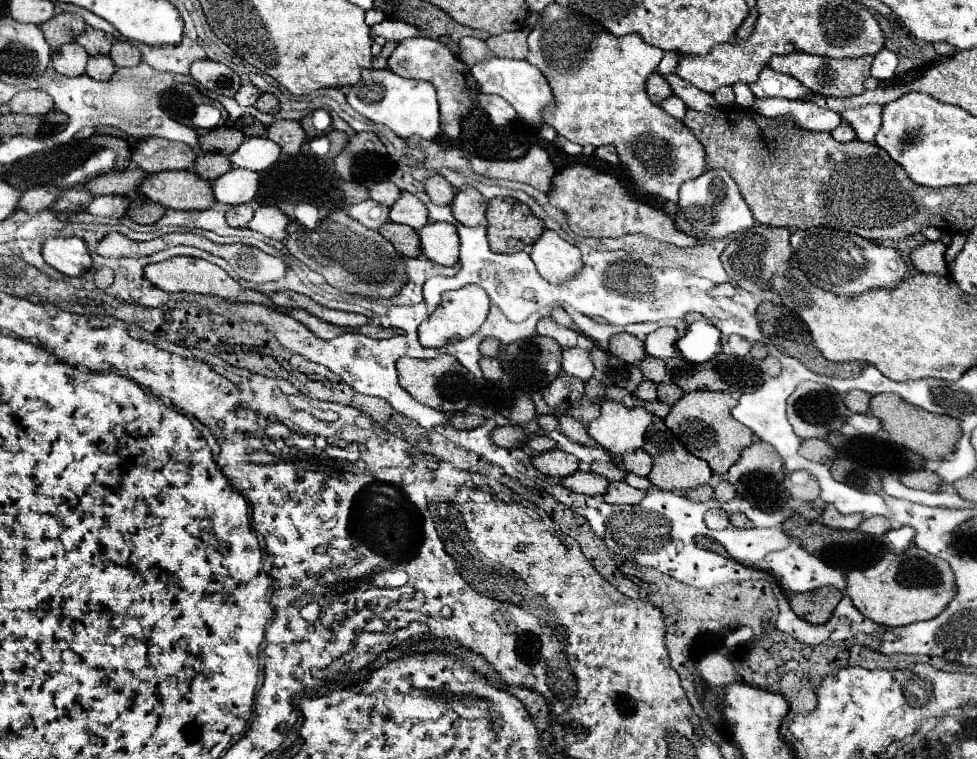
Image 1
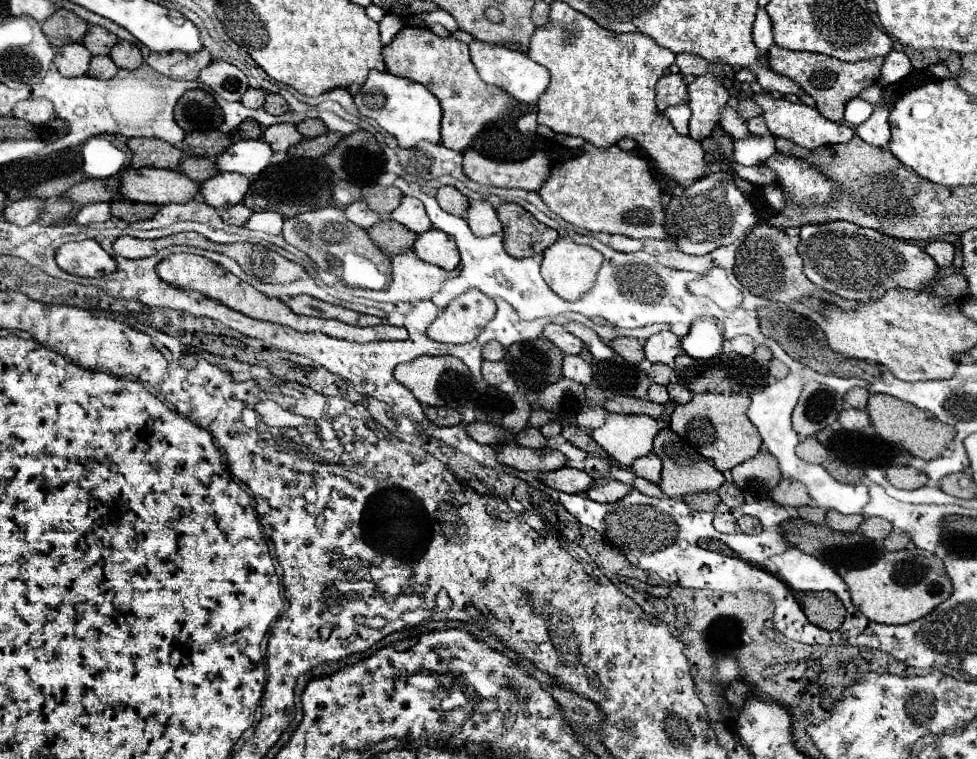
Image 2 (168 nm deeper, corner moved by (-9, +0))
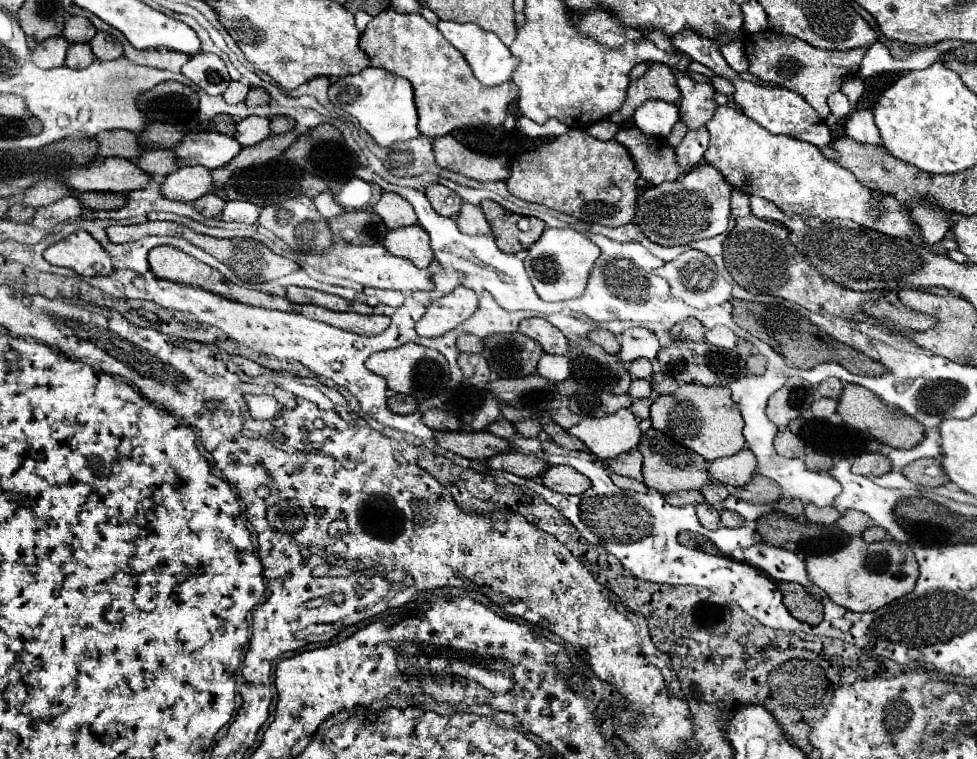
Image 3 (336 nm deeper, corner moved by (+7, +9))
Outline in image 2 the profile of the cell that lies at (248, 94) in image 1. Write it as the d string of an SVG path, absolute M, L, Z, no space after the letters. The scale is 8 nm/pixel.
M248 89L244 95L242 95L242 103L250 109L260 109L264 105L264 99L266 99L266 91L264 89Z

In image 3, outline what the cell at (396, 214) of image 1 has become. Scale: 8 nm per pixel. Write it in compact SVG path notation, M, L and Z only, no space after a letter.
M392 192L382 194L382 198L374 206L374 212L384 220L390 230L416 224L416 214L412 212L412 206L402 196L396 196Z

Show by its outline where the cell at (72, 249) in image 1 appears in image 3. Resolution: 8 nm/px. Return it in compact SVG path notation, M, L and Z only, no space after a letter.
M78 230L52 244L44 258L54 266L64 266L80 276L108 276L114 272L112 256L88 232Z

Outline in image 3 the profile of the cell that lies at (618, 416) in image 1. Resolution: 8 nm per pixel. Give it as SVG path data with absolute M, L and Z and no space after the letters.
M618 410L602 418L584 418L568 432L582 440L592 454L606 460L638 446L642 438L638 422L630 410Z

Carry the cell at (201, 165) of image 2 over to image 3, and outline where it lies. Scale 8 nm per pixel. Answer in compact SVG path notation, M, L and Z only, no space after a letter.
M146 150L140 154L136 166L146 174L170 174L178 170L178 162L172 150Z

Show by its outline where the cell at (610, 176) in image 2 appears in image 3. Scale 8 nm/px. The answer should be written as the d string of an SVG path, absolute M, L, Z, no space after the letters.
M570 130L534 152L516 156L510 162L510 176L504 182L508 192L520 200L544 204L590 224L624 226L634 218L638 176L640 174L622 144L616 140L596 140L584 130Z

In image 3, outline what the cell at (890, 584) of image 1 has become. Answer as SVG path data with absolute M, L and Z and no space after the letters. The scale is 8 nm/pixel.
M852 538L846 546L832 554L808 556L806 572L808 578L822 588L832 602L852 612L874 612L912 592L918 580L918 564L910 546L894 540L866 544L862 538Z

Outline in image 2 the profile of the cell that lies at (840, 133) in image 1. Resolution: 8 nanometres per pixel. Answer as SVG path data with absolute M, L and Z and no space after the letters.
M754 93L754 101L764 109L762 117L766 121L766 127L770 129L772 135L776 137L784 137L784 139L790 139L792 143L800 145L800 147L806 147L806 149L816 149L816 147L822 147L822 145L836 145L836 143L848 143L852 137L854 137L854 129L848 127L848 125L842 125L842 123L834 123L834 121L828 121L826 117L820 115L820 111L816 107L808 107L800 101L792 101L792 99L784 99L784 97L776 97L776 95L770 95L770 93L764 93L764 95L758 95Z

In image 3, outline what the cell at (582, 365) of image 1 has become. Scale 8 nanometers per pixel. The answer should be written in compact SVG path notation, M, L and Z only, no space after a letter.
M542 354L538 360L536 372L552 382L562 382L570 376L570 364L564 356L554 356L554 354Z

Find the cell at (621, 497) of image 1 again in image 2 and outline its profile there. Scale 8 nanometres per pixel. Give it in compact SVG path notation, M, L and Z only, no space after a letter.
M598 477L594 481L594 487L586 493L592 501L598 501L598 503L614 503L614 501L620 501L622 497L626 497L630 491L634 491L632 485L626 485L626 483L620 483L616 479L604 479L604 477Z

